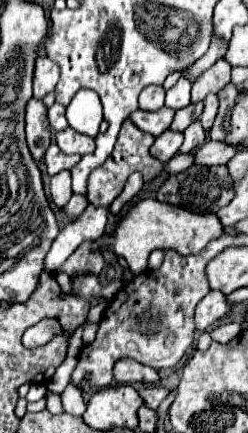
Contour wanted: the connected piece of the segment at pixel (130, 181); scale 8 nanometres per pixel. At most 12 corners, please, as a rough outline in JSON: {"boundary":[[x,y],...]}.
{"boundary":[[131,174],[117,200],[109,206],[113,216],[143,188],[141,176]]}

